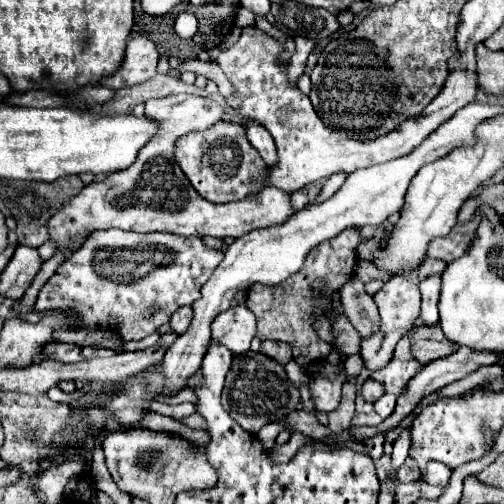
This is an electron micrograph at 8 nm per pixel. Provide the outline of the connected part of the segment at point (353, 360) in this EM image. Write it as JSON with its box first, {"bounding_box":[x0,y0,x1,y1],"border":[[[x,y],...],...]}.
{"bounding_box":[344,354,362,378],"border":[[[356,354],[356,356],[348,356],[346,362],[344,362],[344,370],[346,370],[348,378],[356,378],[356,376],[360,374],[360,370],[362,370],[362,360],[360,360],[360,356],[358,356],[358,354]]]}

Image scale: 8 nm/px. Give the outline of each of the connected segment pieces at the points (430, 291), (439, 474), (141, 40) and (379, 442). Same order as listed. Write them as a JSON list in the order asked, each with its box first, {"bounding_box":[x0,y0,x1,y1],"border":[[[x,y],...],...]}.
[{"bounding_box":[420,274,440,324],"border":[[[432,274],[420,282],[422,292],[422,322],[436,324],[438,322],[438,298],[440,298],[440,276]]]},{"bounding_box":[424,462,452,486],"border":[[[430,462],[426,468],[426,474],[424,474],[424,482],[432,484],[432,486],[446,486],[450,480],[450,474],[452,474],[452,470],[446,464]]]},{"bounding_box":[102,36,158,90],"border":[[[134,36],[128,40],[126,58],[116,74],[102,80],[102,86],[110,90],[120,90],[126,86],[136,86],[150,80],[156,74],[158,64],[158,50],[156,44],[148,36]]]},{"bounding_box":[365,434,385,463],"border":[[[378,434],[370,440],[366,440],[365,446],[369,451],[369,455],[372,458],[373,462],[376,463],[378,459],[384,454],[383,445],[385,442],[385,434]]]}]

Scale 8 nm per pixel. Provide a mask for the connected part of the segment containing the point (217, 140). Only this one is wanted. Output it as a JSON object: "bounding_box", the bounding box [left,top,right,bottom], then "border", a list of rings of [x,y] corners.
{"bounding_box":[176,122,266,202],"border":[[[216,122],[204,132],[192,132],[176,142],[176,160],[194,190],[210,202],[236,202],[250,194],[256,194],[264,186],[266,164],[250,146],[246,138],[246,128],[242,124]]]}

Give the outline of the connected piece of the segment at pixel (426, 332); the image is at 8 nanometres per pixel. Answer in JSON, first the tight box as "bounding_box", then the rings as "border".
{"bounding_box":[410,324,458,364],"border":[[[438,324],[436,326],[414,326],[410,330],[410,342],[412,342],[412,354],[420,364],[446,358],[458,348],[458,344],[452,344],[444,336]]]}

